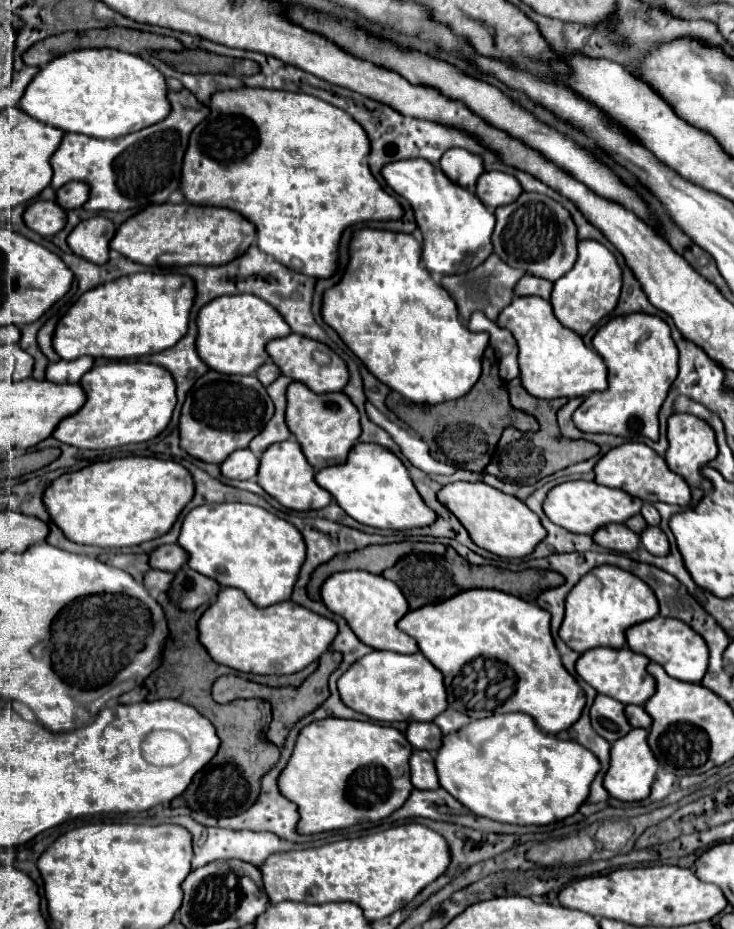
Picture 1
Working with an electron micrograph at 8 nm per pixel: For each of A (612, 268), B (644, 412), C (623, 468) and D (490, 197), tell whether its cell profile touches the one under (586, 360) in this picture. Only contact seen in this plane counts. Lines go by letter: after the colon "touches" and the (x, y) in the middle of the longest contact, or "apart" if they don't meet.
A: touches (561, 322)
B: touches (607, 372)
C: apart
D: apart

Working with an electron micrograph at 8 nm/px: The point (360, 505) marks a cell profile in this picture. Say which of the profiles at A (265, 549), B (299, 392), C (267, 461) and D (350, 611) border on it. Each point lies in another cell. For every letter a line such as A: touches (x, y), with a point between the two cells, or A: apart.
A: apart
B: touches (341, 463)
C: touches (322, 486)
D: apart

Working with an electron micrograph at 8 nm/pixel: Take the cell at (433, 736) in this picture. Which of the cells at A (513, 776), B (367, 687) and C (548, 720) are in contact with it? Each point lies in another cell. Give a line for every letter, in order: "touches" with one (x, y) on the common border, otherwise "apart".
A: touches (441, 745)
B: touches (421, 721)
C: touches (438, 727)

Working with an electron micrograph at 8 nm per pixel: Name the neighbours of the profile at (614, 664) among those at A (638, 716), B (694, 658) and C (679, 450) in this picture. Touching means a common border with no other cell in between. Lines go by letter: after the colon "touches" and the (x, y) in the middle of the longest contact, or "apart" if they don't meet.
A: touches (634, 704)
B: touches (639, 652)
C: apart

